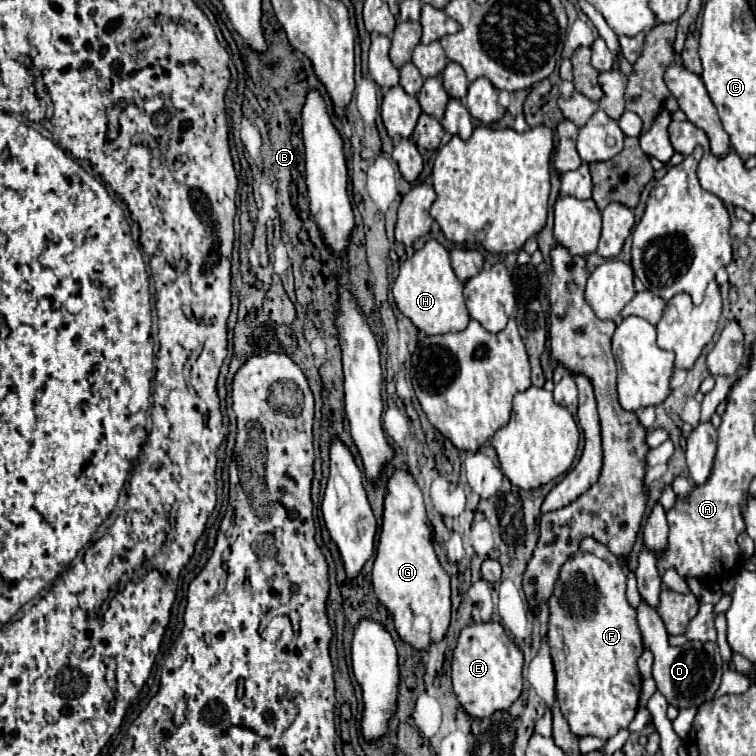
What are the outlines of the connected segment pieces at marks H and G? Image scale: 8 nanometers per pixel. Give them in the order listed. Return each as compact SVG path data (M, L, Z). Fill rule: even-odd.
M433 239L401 265L399 277L393 283L393 297L397 309L425 335L457 333L469 323L469 313L463 299L463 283L453 273L449 251Z
M395 471L387 483L383 525L373 563L373 589L379 603L393 615L395 631L407 645L423 651L445 637L451 619L449 575L435 555L423 495L411 473Z

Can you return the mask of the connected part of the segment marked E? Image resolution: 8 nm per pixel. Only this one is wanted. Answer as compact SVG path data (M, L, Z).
M471 623L459 635L453 651L453 691L461 707L477 719L491 717L497 711L505 711L523 690L523 653L505 635L505 629L495 623Z

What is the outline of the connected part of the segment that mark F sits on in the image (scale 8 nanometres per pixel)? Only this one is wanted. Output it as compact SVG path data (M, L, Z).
M585 537L579 551L567 559L559 571L559 579L549 597L549 647L557 675L557 703L569 723L573 735L595 735L599 739L613 737L619 729L627 729L637 713L641 677L637 659L643 653L641 633L637 629L635 609L625 595L625 573L619 559L593 537Z

